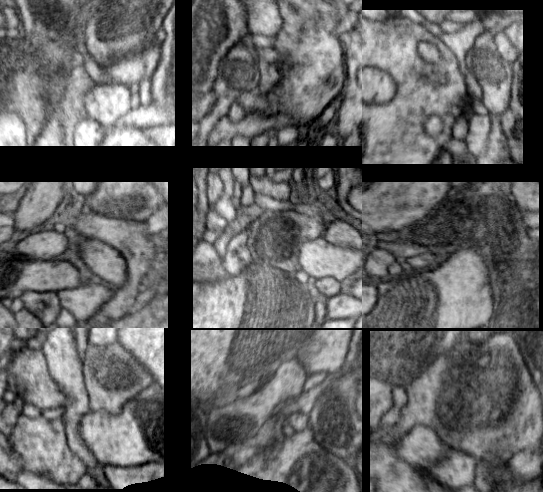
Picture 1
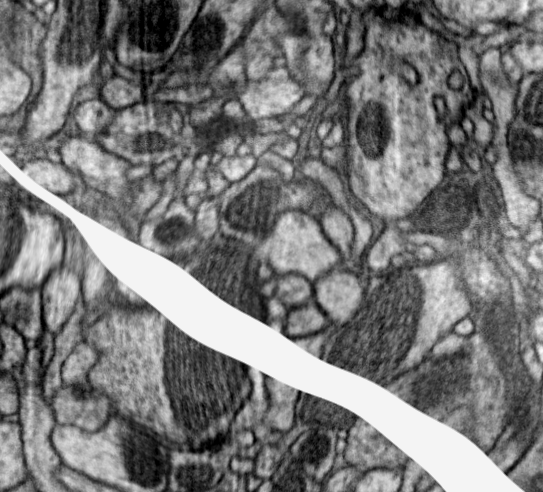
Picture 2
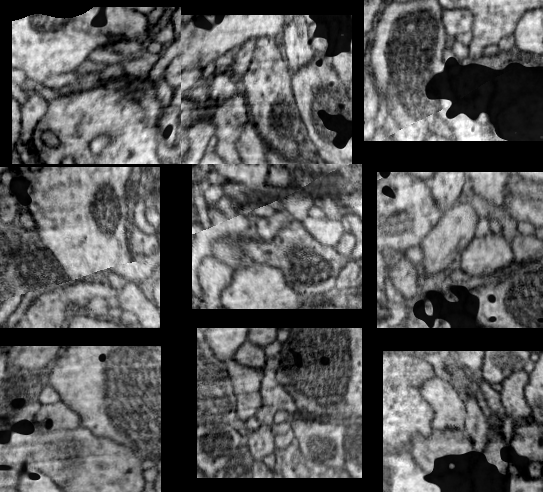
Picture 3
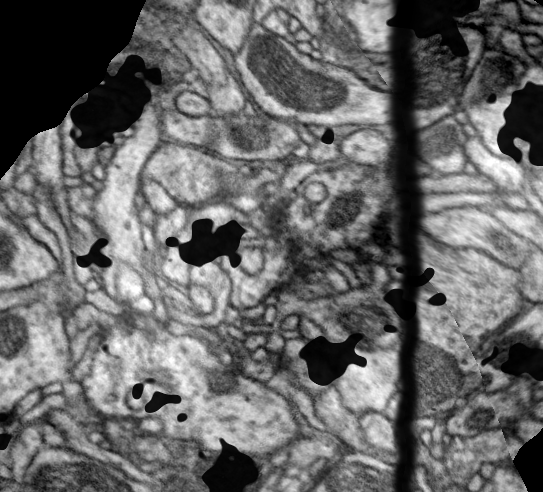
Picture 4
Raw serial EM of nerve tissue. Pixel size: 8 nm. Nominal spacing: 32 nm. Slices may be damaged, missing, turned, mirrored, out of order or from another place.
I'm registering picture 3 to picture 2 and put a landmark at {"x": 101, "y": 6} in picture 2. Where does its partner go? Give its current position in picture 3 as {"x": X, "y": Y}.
{"x": 395, "y": 52}

